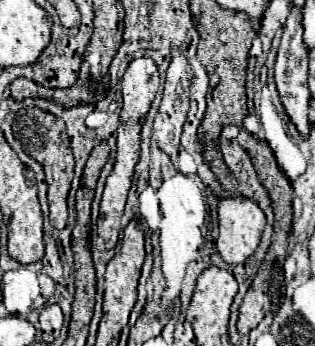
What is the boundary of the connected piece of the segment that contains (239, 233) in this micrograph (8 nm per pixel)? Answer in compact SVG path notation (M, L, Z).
M225 197L219 201L219 239L215 241L225 263L241 263L251 257L265 229L263 209L249 197Z

